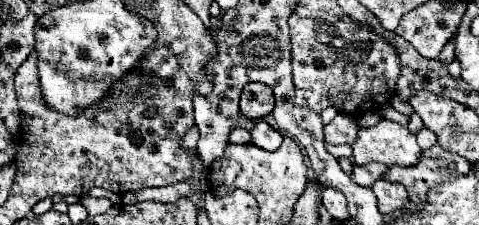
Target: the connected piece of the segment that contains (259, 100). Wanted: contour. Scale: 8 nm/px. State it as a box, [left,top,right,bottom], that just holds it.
[241,83,275,119]

